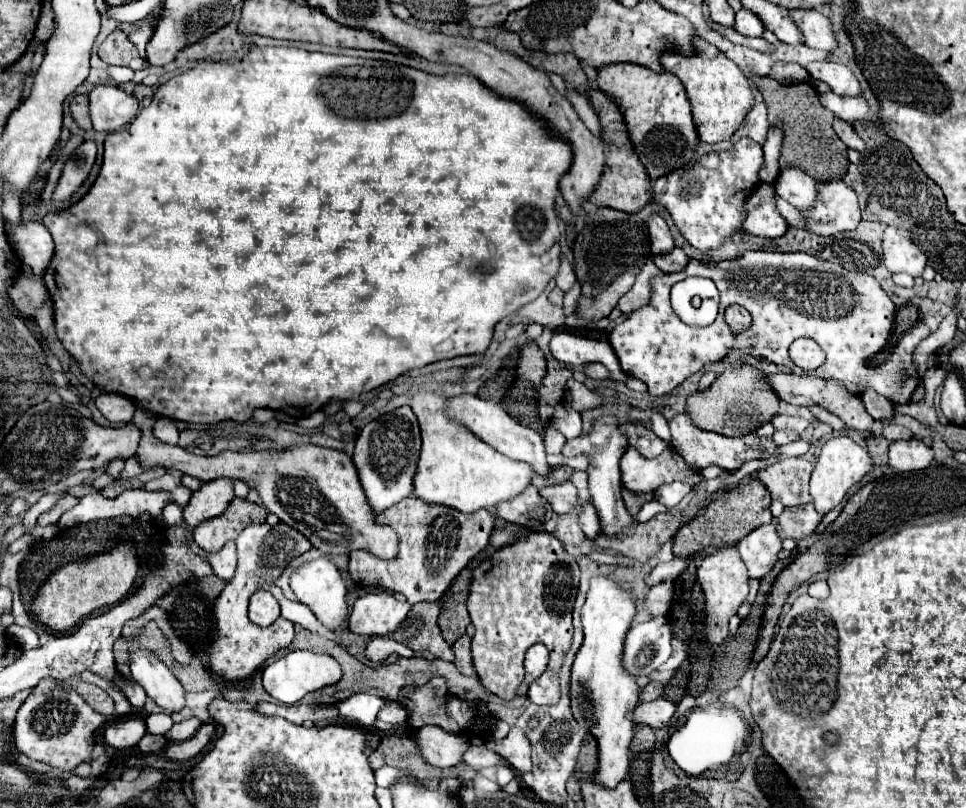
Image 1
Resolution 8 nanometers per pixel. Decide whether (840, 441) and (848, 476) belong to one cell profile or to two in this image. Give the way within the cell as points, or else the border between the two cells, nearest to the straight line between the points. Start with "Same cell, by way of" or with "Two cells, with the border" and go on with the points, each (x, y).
Same cell, by way of (842, 459)

